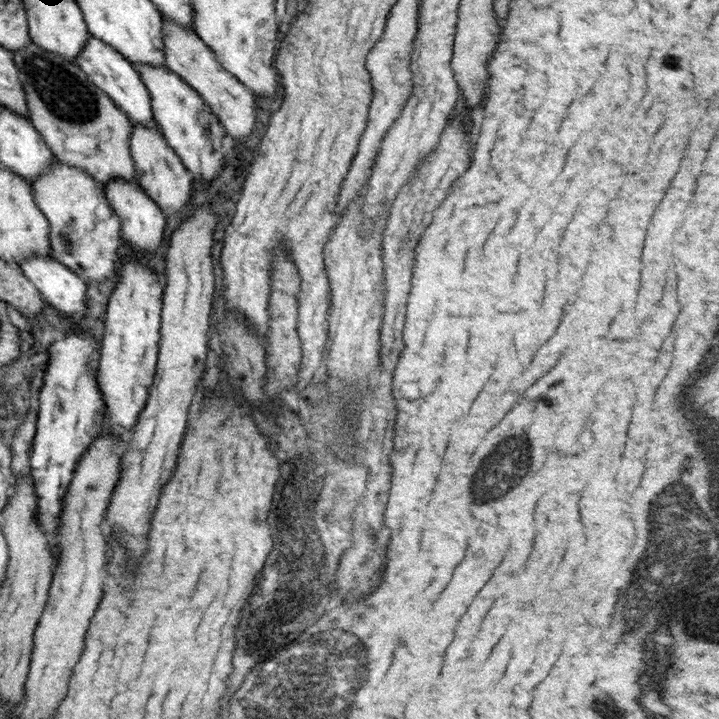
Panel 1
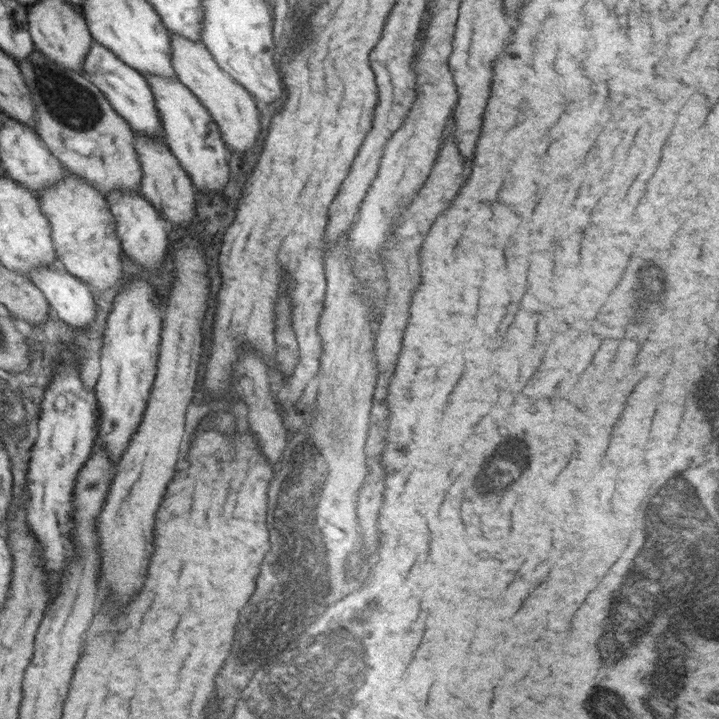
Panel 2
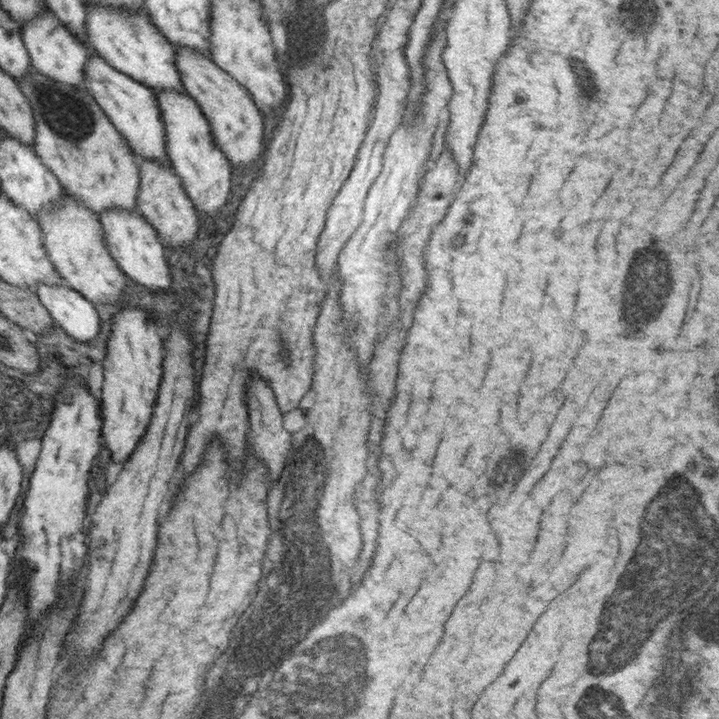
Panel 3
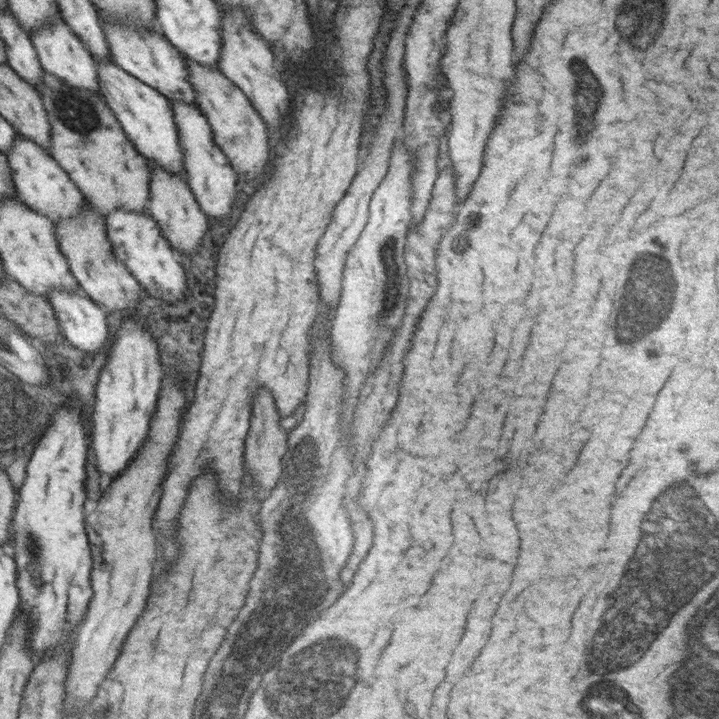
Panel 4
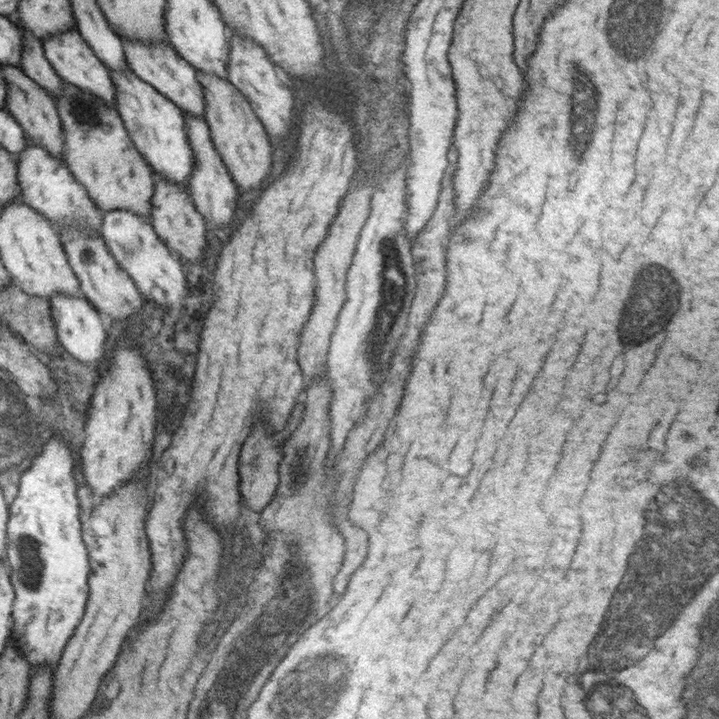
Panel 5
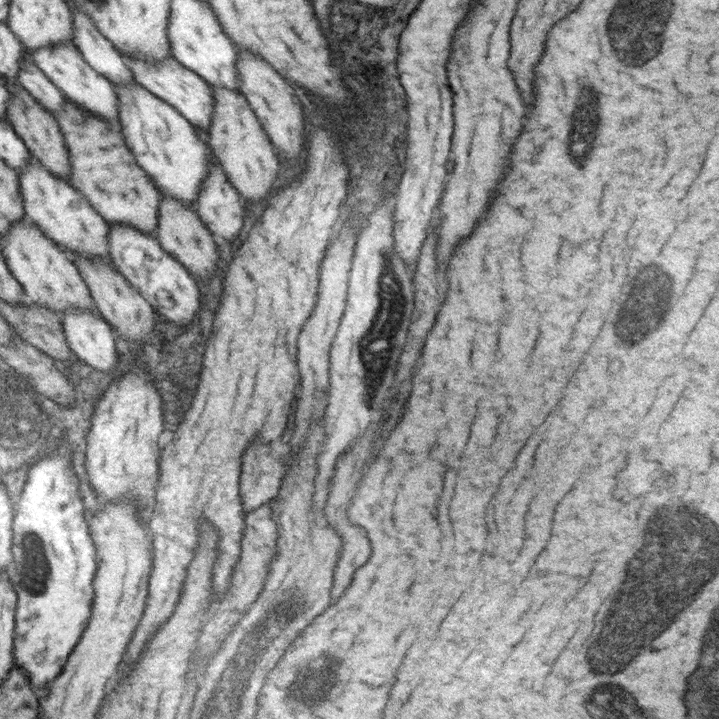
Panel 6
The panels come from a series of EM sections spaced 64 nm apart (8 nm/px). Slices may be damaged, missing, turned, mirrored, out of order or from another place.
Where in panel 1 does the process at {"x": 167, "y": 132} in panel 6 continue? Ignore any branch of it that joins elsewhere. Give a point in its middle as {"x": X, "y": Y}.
{"x": 109, "y": 70}

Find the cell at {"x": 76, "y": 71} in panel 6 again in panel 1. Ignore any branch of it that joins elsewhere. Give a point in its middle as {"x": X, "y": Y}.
{"x": 56, "y": 22}

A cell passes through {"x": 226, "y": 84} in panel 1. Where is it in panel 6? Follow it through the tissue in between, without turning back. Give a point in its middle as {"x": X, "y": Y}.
{"x": 242, "y": 147}

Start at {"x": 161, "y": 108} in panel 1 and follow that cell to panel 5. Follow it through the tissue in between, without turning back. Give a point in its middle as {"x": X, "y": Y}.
{"x": 214, "y": 195}

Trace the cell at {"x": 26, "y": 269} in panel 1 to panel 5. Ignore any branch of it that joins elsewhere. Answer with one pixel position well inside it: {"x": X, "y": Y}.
{"x": 81, "y": 330}

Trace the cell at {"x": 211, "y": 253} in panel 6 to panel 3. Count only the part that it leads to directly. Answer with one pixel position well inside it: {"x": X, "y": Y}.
{"x": 161, "y": 200}

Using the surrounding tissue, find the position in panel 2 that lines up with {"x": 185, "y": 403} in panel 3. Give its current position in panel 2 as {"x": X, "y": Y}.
{"x": 181, "y": 405}

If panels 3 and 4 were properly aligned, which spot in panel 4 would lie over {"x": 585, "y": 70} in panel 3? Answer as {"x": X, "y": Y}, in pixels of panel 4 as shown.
{"x": 588, "y": 73}

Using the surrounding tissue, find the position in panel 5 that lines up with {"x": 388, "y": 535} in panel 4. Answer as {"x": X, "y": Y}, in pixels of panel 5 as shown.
{"x": 385, "y": 538}

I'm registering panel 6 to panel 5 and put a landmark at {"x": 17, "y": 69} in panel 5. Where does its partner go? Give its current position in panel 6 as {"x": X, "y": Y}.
{"x": 8, "y": 73}

